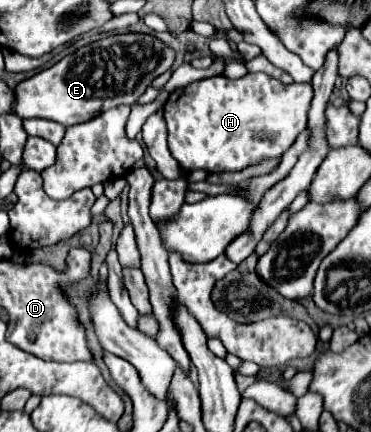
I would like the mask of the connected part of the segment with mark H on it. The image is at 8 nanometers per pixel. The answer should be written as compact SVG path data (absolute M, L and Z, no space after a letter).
M247 73L241 79L209 77L175 89L163 113L169 131L169 151L183 173L203 169L207 173L243 171L271 157L281 157L307 127L307 111L313 99L309 83L283 85L265 73Z

